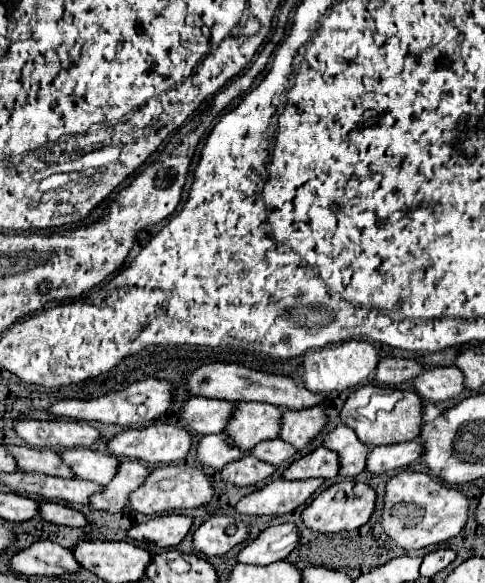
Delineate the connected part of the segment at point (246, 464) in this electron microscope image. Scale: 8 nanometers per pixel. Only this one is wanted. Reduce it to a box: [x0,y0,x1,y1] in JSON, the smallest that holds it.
[221,455,277,487]

